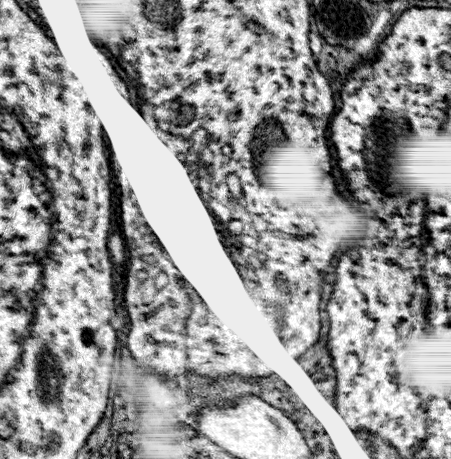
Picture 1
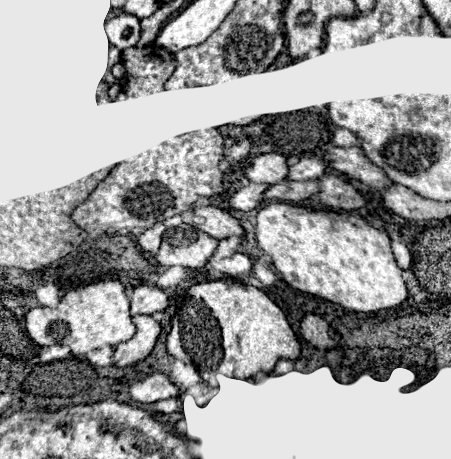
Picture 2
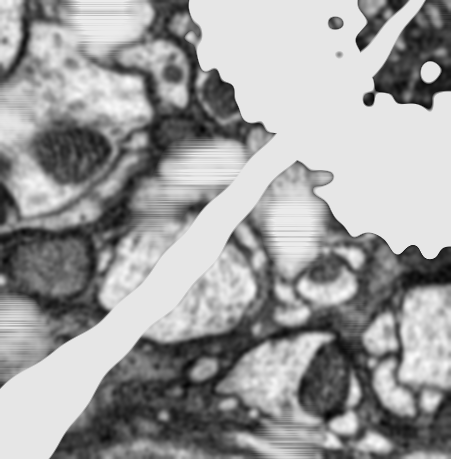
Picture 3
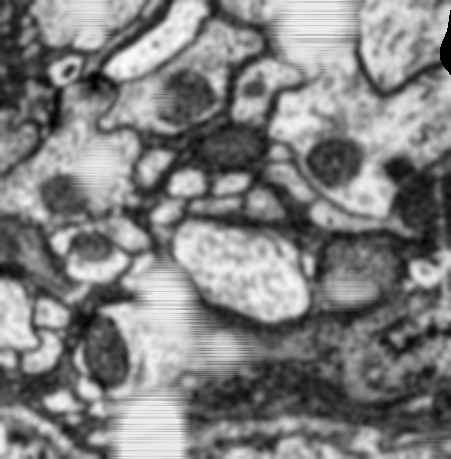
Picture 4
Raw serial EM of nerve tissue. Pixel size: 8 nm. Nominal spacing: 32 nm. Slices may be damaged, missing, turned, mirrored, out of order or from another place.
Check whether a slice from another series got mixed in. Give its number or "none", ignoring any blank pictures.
1

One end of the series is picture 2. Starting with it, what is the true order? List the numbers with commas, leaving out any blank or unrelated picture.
2, 4, 3

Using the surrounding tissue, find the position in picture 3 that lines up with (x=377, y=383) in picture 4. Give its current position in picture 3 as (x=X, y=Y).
(x=7, y=366)

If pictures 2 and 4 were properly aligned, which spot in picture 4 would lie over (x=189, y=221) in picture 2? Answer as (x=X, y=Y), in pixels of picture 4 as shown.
(x=103, y=232)

